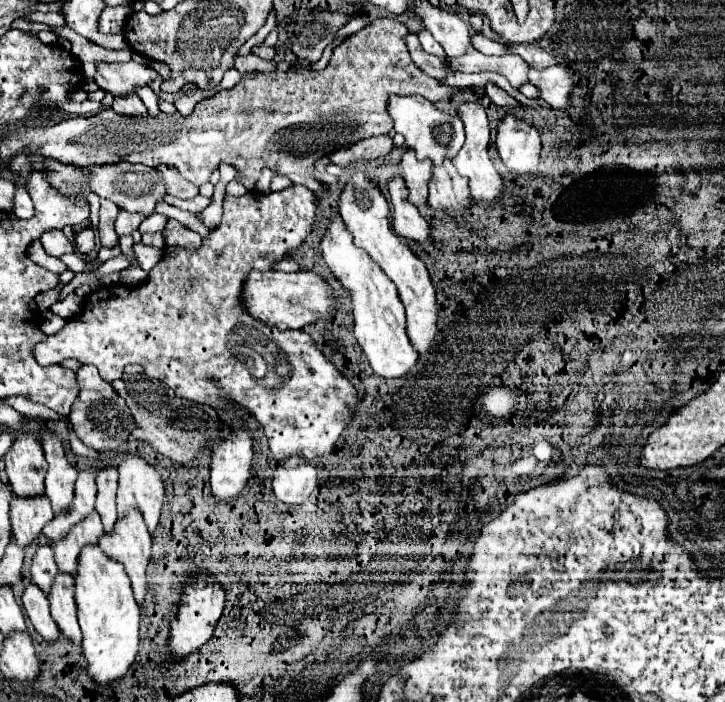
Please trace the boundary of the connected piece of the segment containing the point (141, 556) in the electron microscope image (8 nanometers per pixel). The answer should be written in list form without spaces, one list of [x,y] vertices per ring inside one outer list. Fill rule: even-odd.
[[[138,508],[128,510],[124,518],[116,520],[110,532],[100,536],[100,548],[106,550],[110,558],[126,566],[138,602],[142,602],[146,594],[146,566],[150,562],[150,546],[152,536]]]

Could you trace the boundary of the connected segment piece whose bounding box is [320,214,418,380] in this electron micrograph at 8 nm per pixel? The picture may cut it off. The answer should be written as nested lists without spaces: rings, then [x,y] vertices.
[[[334,214],[328,220],[326,232],[320,240],[320,250],[332,276],[348,290],[352,298],[354,334],[364,354],[368,356],[372,370],[388,380],[406,376],[406,372],[416,364],[418,352],[412,348],[410,338],[406,334],[406,314],[398,298],[396,286],[386,278],[382,268],[378,268],[378,264],[354,244],[354,238],[348,232],[340,214]]]

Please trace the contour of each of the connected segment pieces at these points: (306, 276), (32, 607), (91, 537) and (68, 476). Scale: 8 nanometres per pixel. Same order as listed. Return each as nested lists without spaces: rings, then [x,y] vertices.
[[[250,272],[242,286],[242,306],[246,312],[266,326],[276,328],[304,328],[312,320],[330,318],[334,298],[332,288],[314,272]]]
[[[30,582],[26,586],[26,590],[22,594],[22,604],[24,604],[26,614],[28,614],[30,622],[34,624],[36,632],[48,642],[56,640],[60,632],[58,632],[58,626],[54,624],[54,620],[50,616],[50,602],[48,602],[46,594],[34,582]]]
[[[94,510],[82,522],[72,526],[70,532],[52,546],[58,568],[62,568],[62,572],[66,572],[66,574],[74,574],[74,564],[78,562],[78,552],[86,544],[98,544],[100,534],[102,534],[102,522],[100,522],[98,512]]]
[[[40,428],[40,440],[42,440],[42,450],[48,462],[44,492],[52,500],[52,508],[58,514],[70,506],[70,500],[74,496],[74,480],[78,472],[68,462],[62,440],[54,432]]]

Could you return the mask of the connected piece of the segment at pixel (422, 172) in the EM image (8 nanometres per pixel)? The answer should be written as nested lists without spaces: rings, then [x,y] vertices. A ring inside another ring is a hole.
[[[406,150],[402,156],[402,176],[410,190],[408,200],[416,206],[424,206],[428,198],[428,180],[432,172],[430,160],[418,160],[414,150]]]

